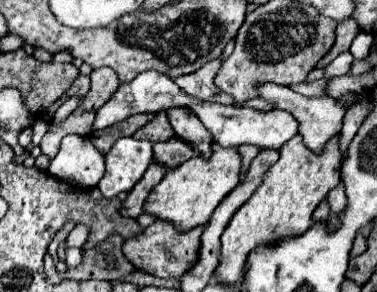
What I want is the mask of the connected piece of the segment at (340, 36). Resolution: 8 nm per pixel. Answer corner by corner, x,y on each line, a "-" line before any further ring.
353,18
337,20
337,28
335,28
335,36
337,36
337,38
335,38
335,44
333,44
333,48
323,56
323,60
317,64
317,68
327,66
337,54
349,50
349,46
351,46
351,42
353,42
353,38
355,38
357,32
359,32
359,26
355,24

